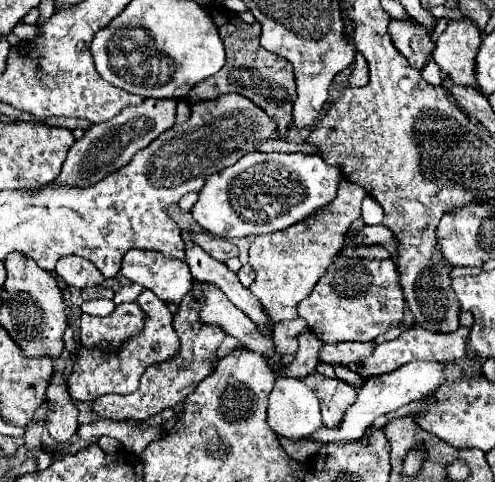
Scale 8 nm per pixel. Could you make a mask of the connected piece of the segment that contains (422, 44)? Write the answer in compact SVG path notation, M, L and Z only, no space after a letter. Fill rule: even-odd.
M391 19L389 35L395 49L409 61L413 69L423 69L431 59L435 43L431 41L431 31L419 25L415 19Z

